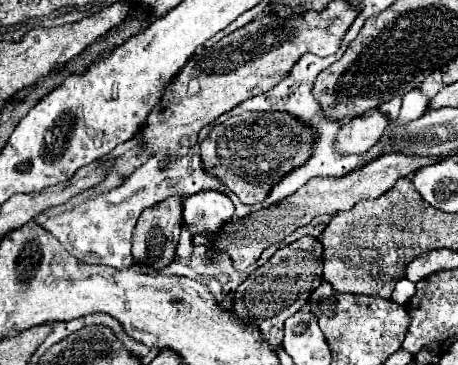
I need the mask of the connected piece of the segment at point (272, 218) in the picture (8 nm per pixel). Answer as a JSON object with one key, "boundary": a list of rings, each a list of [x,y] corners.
{"boundary":[[[396,152],[396,154],[384,154],[382,158],[364,166],[362,170],[354,170],[342,178],[312,178],[304,188],[300,188],[296,194],[288,196],[286,200],[270,208],[252,212],[242,220],[228,222],[228,226],[224,226],[224,230],[220,230],[216,238],[212,238],[212,246],[228,252],[236,270],[246,270],[260,258],[260,254],[268,246],[282,242],[288,234],[292,234],[300,226],[310,224],[316,216],[324,216],[324,214],[334,216],[338,212],[350,210],[360,200],[376,200],[384,192],[388,192],[396,184],[396,180],[410,178],[414,176],[416,170],[430,164],[438,164],[438,162],[442,162],[442,156],[424,158],[424,156],[408,156],[408,154]]]}

